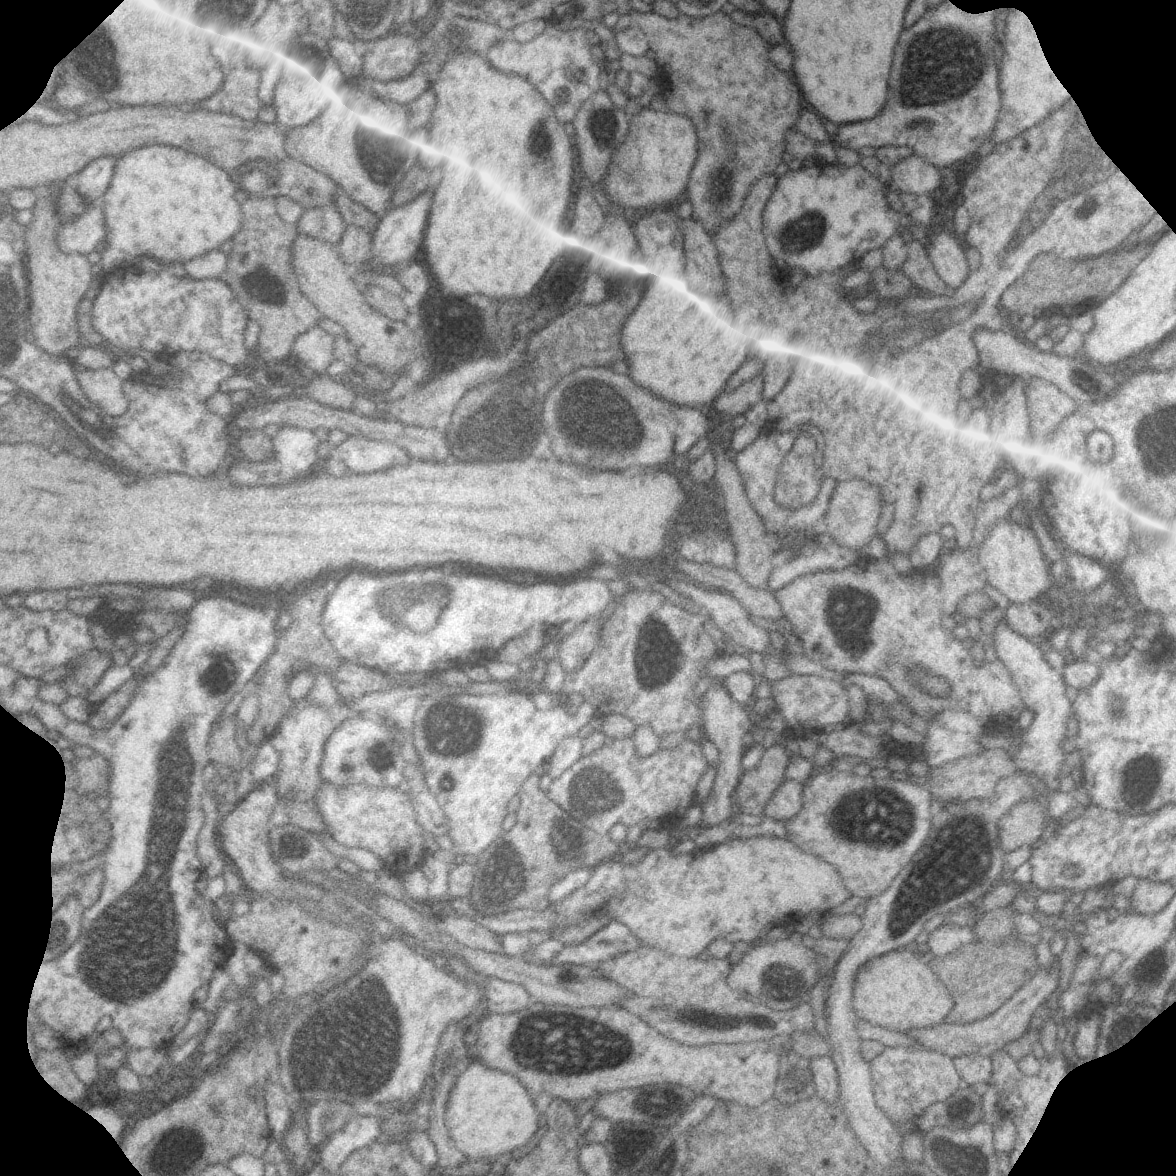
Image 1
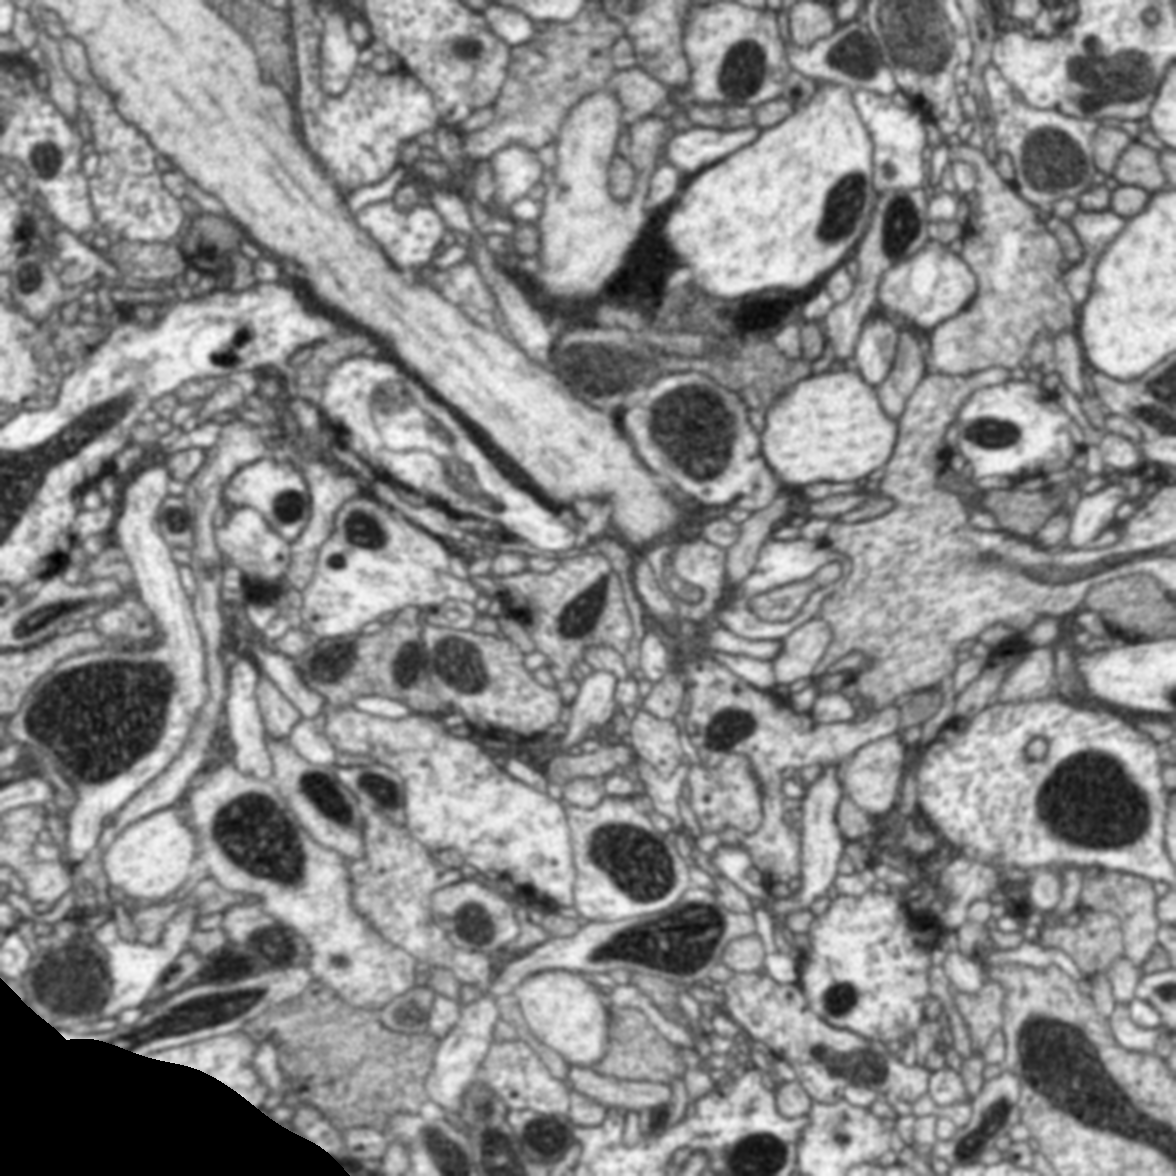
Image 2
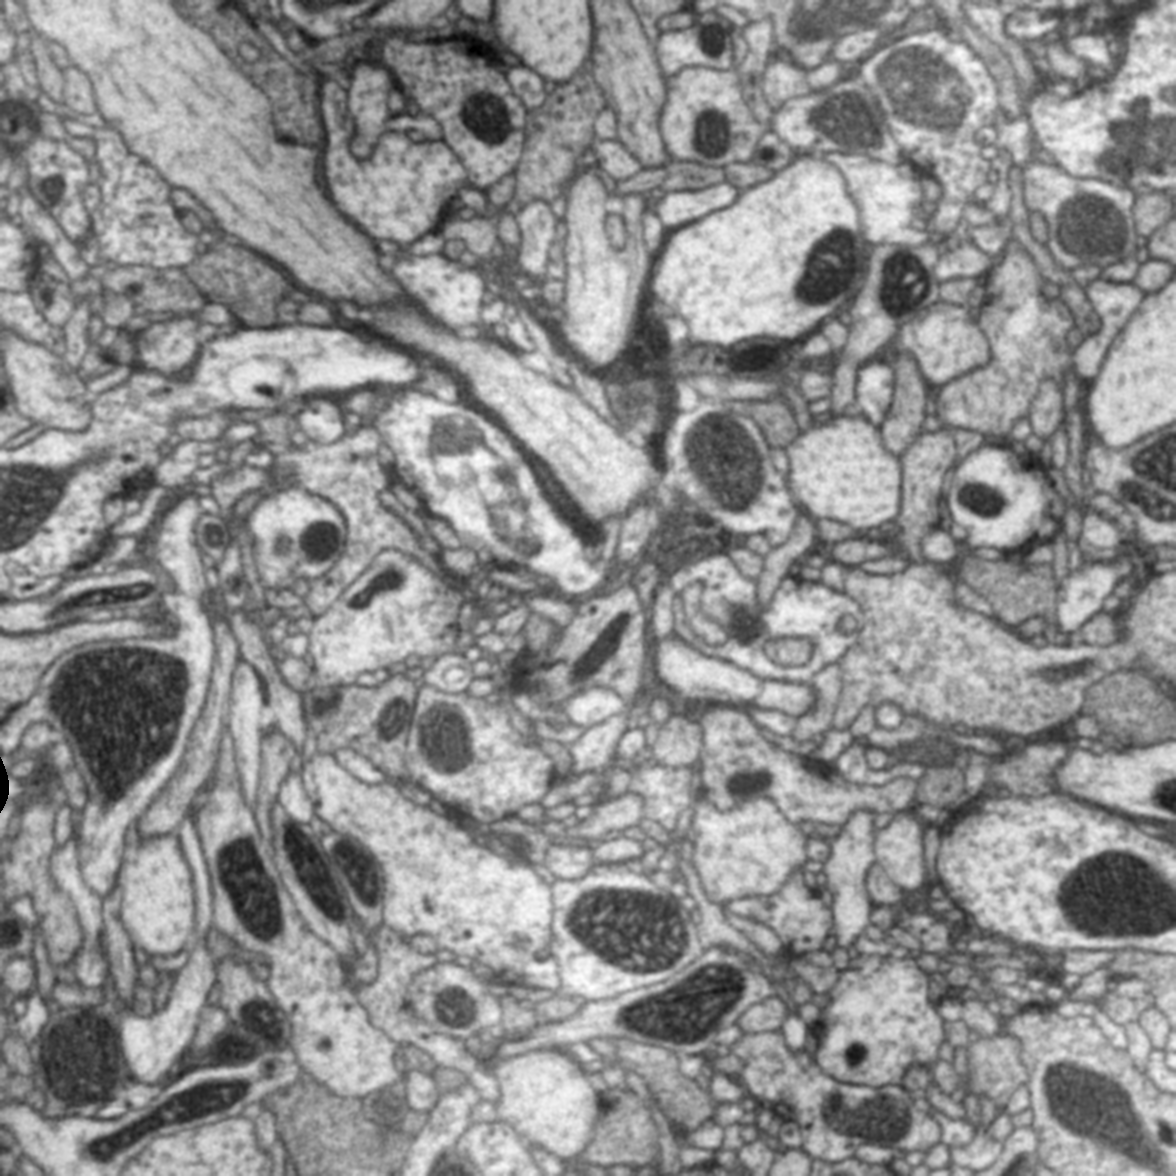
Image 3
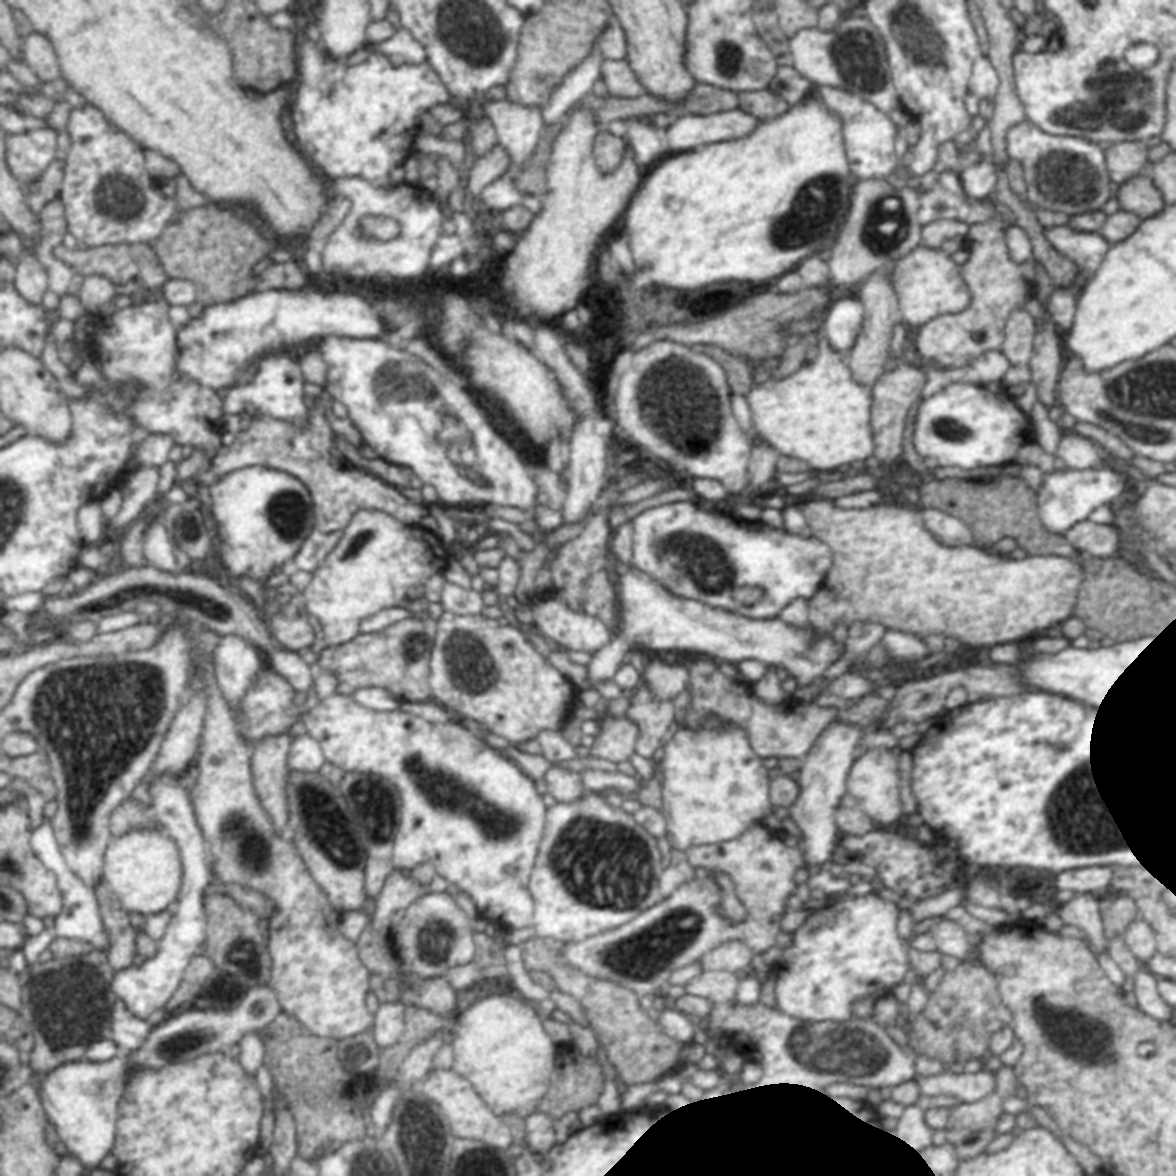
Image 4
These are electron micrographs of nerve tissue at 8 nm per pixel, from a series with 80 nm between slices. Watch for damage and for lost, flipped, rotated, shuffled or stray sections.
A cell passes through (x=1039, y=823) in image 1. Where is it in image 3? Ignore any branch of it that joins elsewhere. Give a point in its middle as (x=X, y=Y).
(x=769, y=1016)

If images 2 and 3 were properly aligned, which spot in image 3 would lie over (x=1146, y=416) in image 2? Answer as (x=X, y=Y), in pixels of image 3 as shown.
(x=1132, y=498)

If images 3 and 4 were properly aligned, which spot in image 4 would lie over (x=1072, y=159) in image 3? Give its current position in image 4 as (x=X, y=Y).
(x=1046, y=118)

